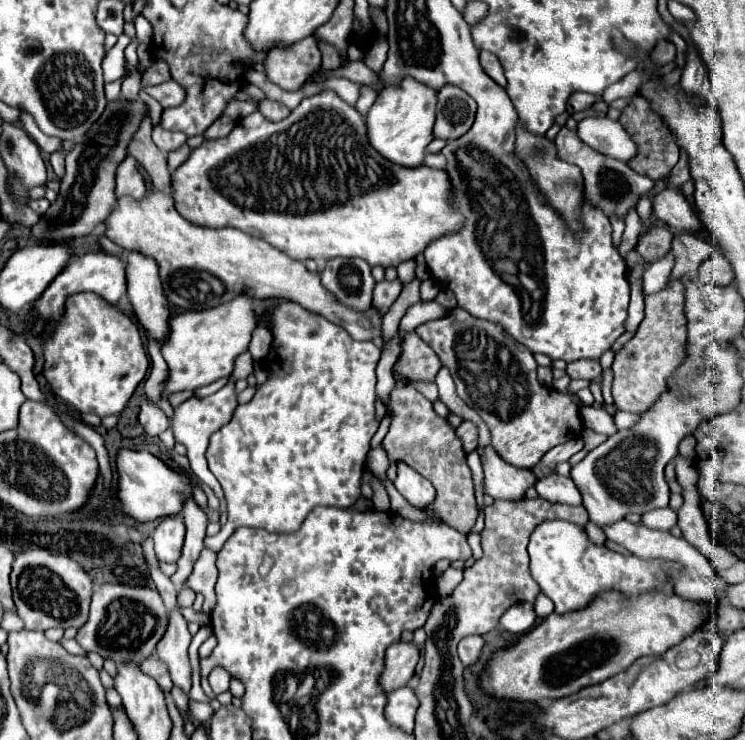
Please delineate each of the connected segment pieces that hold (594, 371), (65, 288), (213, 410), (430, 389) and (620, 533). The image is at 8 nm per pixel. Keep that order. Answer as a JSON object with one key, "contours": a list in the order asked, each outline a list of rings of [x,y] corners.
{"contours":[[[[576,360],[576,362],[570,362],[566,366],[566,374],[576,380],[576,378],[582,378],[582,380],[596,380],[602,376],[602,368],[600,368],[600,362],[598,360]]],[[[90,252],[90,254],[84,254],[84,256],[74,256],[70,260],[70,264],[64,268],[64,272],[38,298],[36,308],[34,308],[34,318],[38,318],[36,324],[34,324],[34,332],[42,332],[44,322],[50,318],[50,314],[62,314],[64,302],[70,294],[96,292],[106,302],[118,304],[118,300],[126,294],[126,260],[122,256],[118,256],[118,258],[110,258],[110,256],[114,256],[114,254]]],[[[244,352],[244,354],[240,354],[238,358],[236,358],[236,364],[234,364],[234,372],[232,372],[232,376],[230,376],[230,382],[222,388],[222,390],[218,390],[216,394],[212,394],[212,396],[206,396],[206,398],[190,398],[190,400],[186,400],[184,404],[180,404],[180,406],[176,406],[174,408],[174,416],[170,418],[170,428],[172,428],[172,434],[174,434],[174,440],[176,442],[180,442],[180,444],[184,444],[186,448],[188,448],[188,460],[190,460],[190,468],[192,468],[192,472],[206,484],[206,486],[210,486],[212,490],[214,490],[214,494],[220,498],[220,514],[224,516],[224,512],[226,512],[226,498],[224,498],[224,494],[222,494],[222,488],[220,488],[220,484],[218,484],[218,480],[214,478],[214,474],[208,470],[208,464],[206,464],[206,448],[208,448],[208,440],[210,440],[210,434],[212,432],[216,432],[220,426],[224,426],[230,418],[232,418],[232,412],[234,412],[234,408],[238,406],[237,401],[237,393],[235,391],[235,383],[238,378],[248,378],[250,374],[252,374],[252,370],[254,370],[254,366],[252,366],[252,356],[250,356],[250,352]]],[[[419,381],[415,383],[415,388],[431,402],[438,400],[438,388],[435,383]]],[[[618,520],[616,524],[606,526],[604,534],[608,536],[608,540],[624,546],[630,554],[634,554],[638,558],[678,562],[682,566],[682,570],[678,574],[670,574],[670,578],[674,584],[674,592],[680,594],[682,598],[690,598],[690,600],[698,600],[698,602],[708,602],[708,600],[722,602],[724,600],[726,582],[714,572],[710,560],[706,556],[702,556],[694,546],[690,546],[684,538],[674,538],[670,532],[652,530],[652,528],[646,528],[642,524],[632,524],[628,520]]]]}

